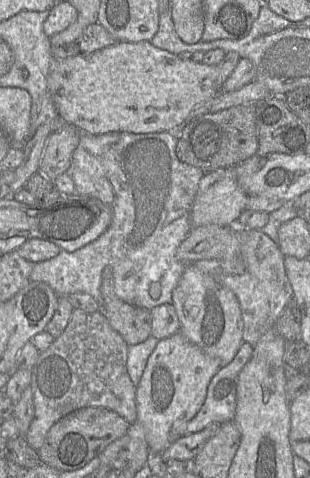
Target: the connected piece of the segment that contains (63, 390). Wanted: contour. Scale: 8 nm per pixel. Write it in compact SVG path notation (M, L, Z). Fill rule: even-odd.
M73 309L64 332L50 347L40 352L37 362L31 369L31 384L34 401L34 418L25 437L27 443L38 451L50 428L61 418L81 408L97 407L112 410L123 417L130 425L137 421L136 386L127 372L128 345L122 336L109 324L101 310L87 313Z

